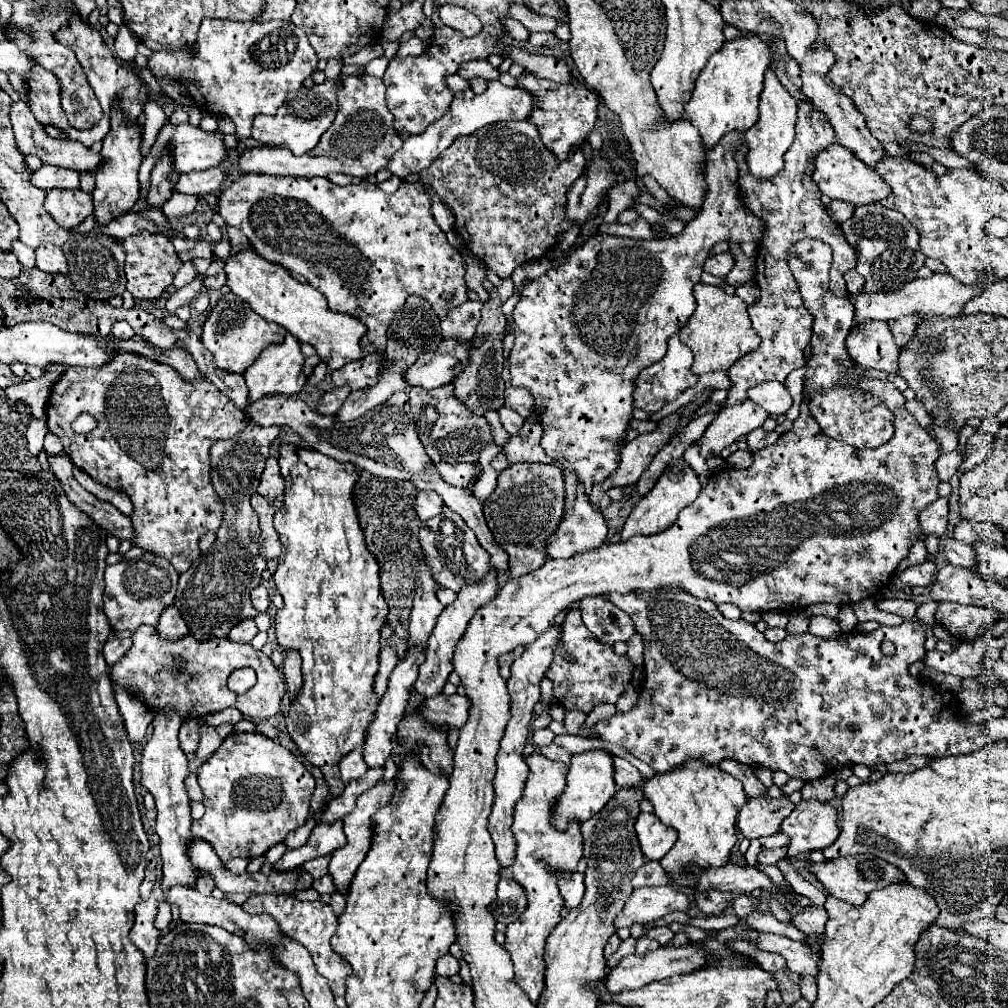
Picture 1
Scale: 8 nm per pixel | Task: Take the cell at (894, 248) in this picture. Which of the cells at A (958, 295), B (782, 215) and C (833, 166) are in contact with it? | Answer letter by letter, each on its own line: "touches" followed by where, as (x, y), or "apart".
A: touches (889, 290)
B: touches (850, 245)
C: touches (866, 204)

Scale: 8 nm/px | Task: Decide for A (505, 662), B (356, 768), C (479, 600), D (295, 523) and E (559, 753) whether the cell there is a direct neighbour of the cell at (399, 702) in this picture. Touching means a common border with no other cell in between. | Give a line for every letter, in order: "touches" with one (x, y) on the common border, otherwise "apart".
A: apart
B: touches (364, 759)
C: touches (419, 666)
D: touches (370, 723)
E: apart

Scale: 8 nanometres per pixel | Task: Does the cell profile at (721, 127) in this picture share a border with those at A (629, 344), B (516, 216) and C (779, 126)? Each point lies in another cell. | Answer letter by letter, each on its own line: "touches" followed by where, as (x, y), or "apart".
A: touches (722, 136)
B: apart
C: touches (758, 99)

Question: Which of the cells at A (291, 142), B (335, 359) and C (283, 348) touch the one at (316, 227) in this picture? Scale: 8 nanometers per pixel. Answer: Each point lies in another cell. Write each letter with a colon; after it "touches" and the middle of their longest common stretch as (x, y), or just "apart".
A: apart
B: touches (345, 313)
C: apart

